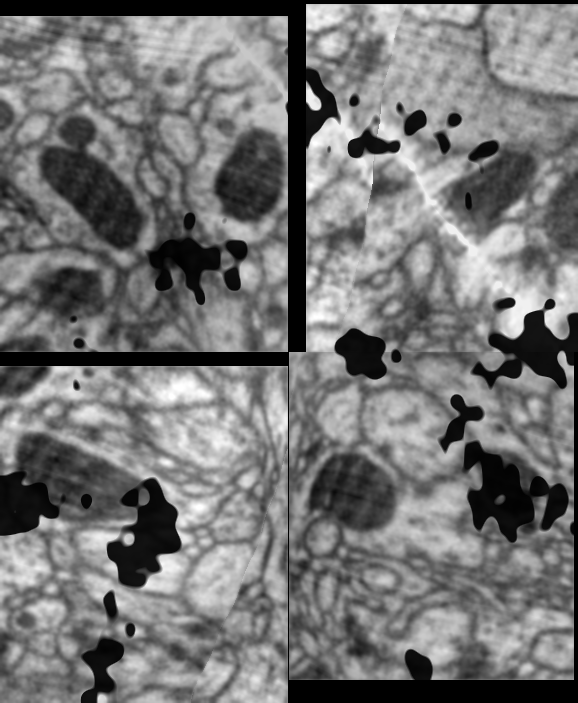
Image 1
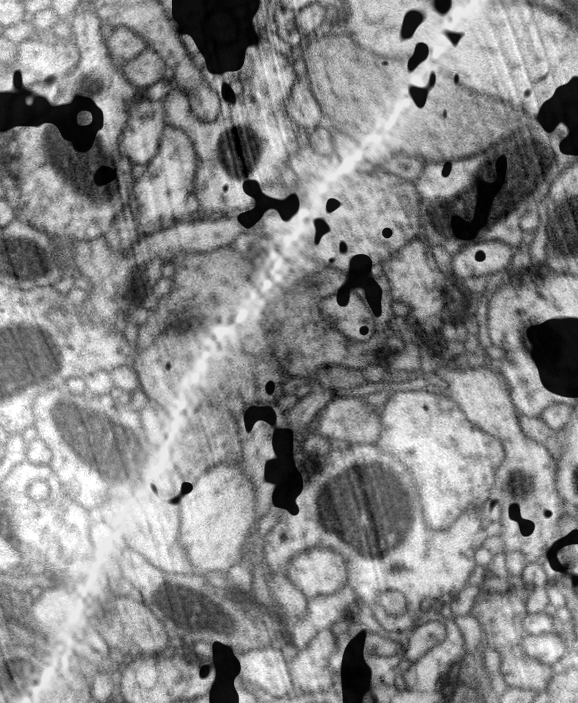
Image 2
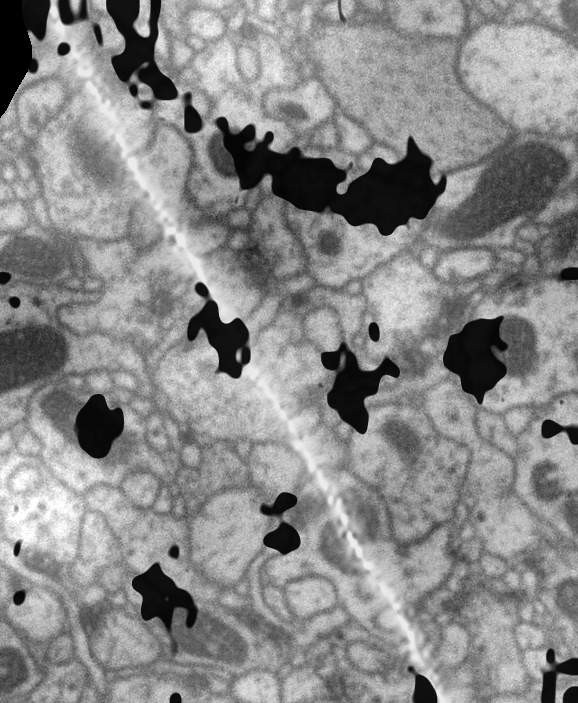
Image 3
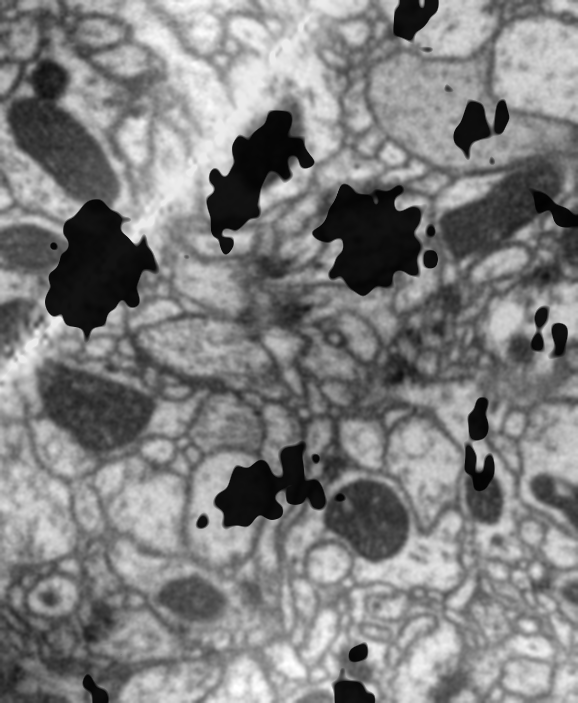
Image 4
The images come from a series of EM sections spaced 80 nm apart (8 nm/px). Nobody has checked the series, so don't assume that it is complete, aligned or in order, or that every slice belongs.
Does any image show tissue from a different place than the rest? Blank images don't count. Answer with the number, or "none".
none

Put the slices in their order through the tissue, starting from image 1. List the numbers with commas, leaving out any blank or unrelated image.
1, 4, 2, 3

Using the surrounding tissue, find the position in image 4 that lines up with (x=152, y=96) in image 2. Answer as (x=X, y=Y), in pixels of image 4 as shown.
(x=134, y=90)

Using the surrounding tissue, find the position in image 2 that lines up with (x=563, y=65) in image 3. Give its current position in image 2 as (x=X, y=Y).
(x=556, y=50)

